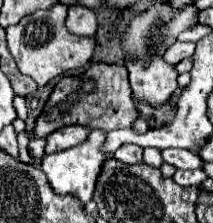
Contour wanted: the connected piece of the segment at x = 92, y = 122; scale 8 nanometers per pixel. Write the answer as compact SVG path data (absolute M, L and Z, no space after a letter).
M92 64L84 72L84 92L82 92L82 80L76 76L64 76L54 92L50 94L38 122L34 128L36 138L46 138L50 132L80 124L88 128L100 128L104 132L120 130L120 128L132 128L132 122L136 118L136 104L132 102L132 92L128 84L128 70L122 64Z

